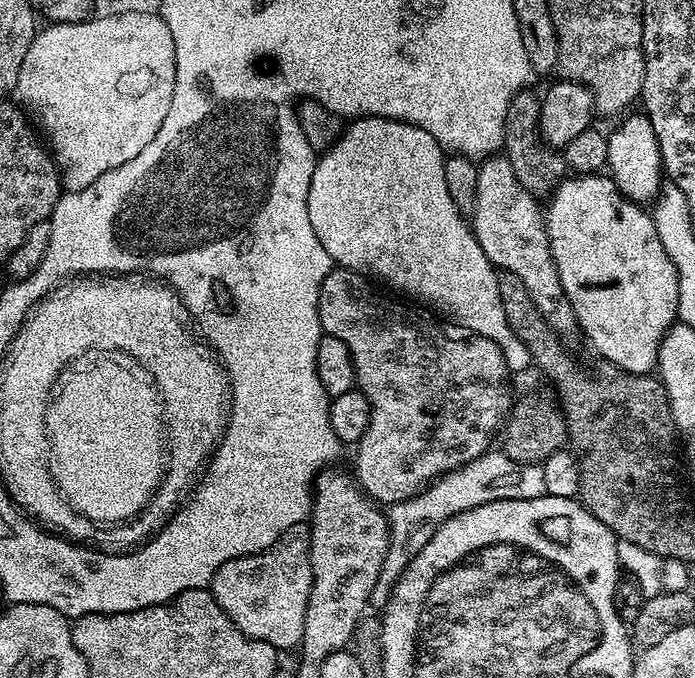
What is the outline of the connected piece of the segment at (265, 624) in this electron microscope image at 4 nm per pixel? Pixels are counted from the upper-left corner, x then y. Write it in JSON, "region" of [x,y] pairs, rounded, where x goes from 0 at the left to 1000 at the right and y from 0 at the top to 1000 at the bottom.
{"region":[[[442,771],[417,776],[380,814],[337,823],[308,847],[302,863],[306,882],[319,900],[360,941],[388,947],[400,959],[424,957],[436,940],[440,900],[449,863],[449,836],[443,807],[449,804]]]}

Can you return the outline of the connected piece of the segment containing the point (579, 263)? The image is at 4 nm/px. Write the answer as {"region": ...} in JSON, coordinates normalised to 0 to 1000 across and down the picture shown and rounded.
{"region":[[[875,257],[819,258],[800,273],[788,298],[791,369],[797,392],[803,392],[803,410],[809,410],[809,428],[814,428],[814,440],[826,451],[833,488],[837,496],[840,490],[873,535],[902,549],[934,553],[950,529],[953,499],[974,476],[976,457],[976,404],[970,386],[964,386],[964,375],[958,375],[958,363],[947,351],[937,311],[925,313],[917,296],[899,292]]]}

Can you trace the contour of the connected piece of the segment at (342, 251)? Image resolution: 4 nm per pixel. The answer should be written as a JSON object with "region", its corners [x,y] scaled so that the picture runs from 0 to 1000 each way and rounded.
{"region":[[[519,171],[508,176],[496,187],[495,196],[479,209],[476,218],[455,237],[452,263],[446,263],[446,286],[443,288],[446,333],[452,333],[452,345],[458,351],[458,357],[463,357],[469,375],[475,375],[479,391],[502,395],[506,401],[515,401],[537,414],[554,413],[561,423],[571,425],[573,429],[583,431],[584,435],[594,437],[599,442],[606,442],[612,448],[612,451],[609,450],[612,456],[623,454],[623,457],[616,457],[626,462],[629,468],[655,478],[658,484],[668,484],[672,490],[688,493],[694,499],[705,499],[705,504],[711,504],[725,518],[732,544],[742,546],[742,543],[753,540],[754,531],[757,537],[761,529],[760,518],[757,510],[751,510],[745,493],[740,493],[740,487],[734,487],[734,475],[728,475],[728,457],[722,457],[722,434],[717,434],[714,391],[705,386],[705,381],[699,381],[694,363],[688,363],[688,351],[679,344],[678,329],[671,323],[669,314],[668,319],[662,314],[666,313],[663,302],[653,298],[653,292],[647,289],[647,280],[642,277],[640,235],[640,220],[633,217],[633,211],[623,201],[613,198],[613,192],[607,192],[601,186],[587,183],[581,177],[563,177],[542,171]]]}

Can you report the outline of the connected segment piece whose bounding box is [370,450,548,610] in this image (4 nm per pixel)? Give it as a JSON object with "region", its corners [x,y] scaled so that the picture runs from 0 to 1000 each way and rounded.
{"region":[[[704,664],[671,687],[632,702],[603,732],[565,742],[560,748],[564,751],[557,751],[555,755],[561,792],[558,823],[553,827],[553,839],[547,842],[544,858],[535,867],[534,895],[550,900],[558,892],[558,881],[577,845],[587,839],[588,829],[599,822],[600,814],[607,811],[607,805],[613,805],[613,799],[619,799],[619,794],[647,763],[660,755],[682,752],[682,746],[694,746],[699,740],[780,735],[787,730],[786,699],[778,686],[747,684],[724,664]]]}

